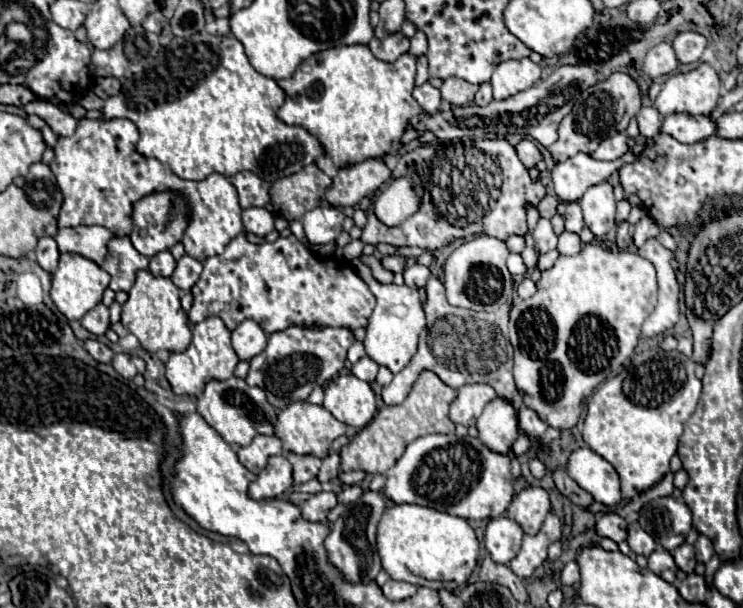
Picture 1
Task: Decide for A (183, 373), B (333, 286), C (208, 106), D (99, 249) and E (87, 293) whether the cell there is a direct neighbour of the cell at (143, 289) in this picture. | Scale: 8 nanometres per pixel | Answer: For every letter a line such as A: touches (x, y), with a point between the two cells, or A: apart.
A: touches (188, 345)
B: touches (189, 319)
C: apart
D: apart
E: apart

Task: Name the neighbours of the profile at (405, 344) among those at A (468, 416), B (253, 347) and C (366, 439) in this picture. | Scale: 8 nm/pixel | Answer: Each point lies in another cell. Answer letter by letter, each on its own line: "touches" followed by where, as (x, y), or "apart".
A: apart
B: apart
C: apart

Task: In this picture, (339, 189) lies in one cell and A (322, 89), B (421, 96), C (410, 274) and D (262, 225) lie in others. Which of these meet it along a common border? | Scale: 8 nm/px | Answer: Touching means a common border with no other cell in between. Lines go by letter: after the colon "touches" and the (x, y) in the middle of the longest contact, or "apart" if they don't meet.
A: touches (360, 161)
B: apart
C: apart
D: apart

